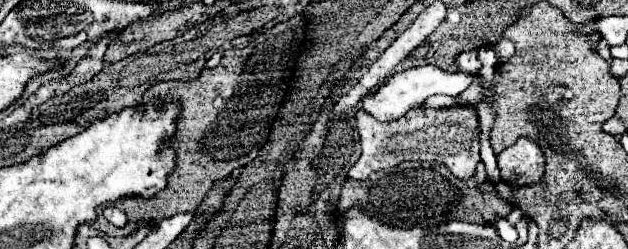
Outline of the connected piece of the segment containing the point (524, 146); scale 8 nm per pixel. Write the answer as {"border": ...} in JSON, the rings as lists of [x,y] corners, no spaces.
{"border":[[[528,137],[518,139],[512,147],[498,155],[502,181],[508,185],[534,185],[544,175],[544,153]]]}

